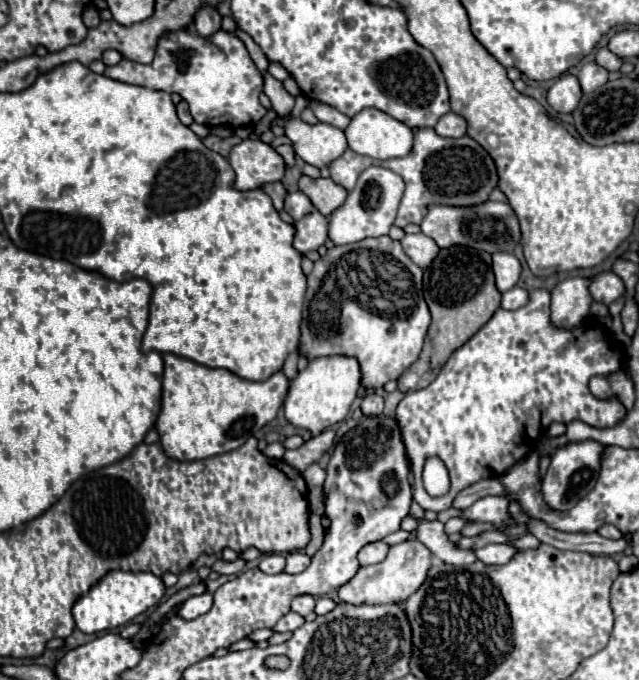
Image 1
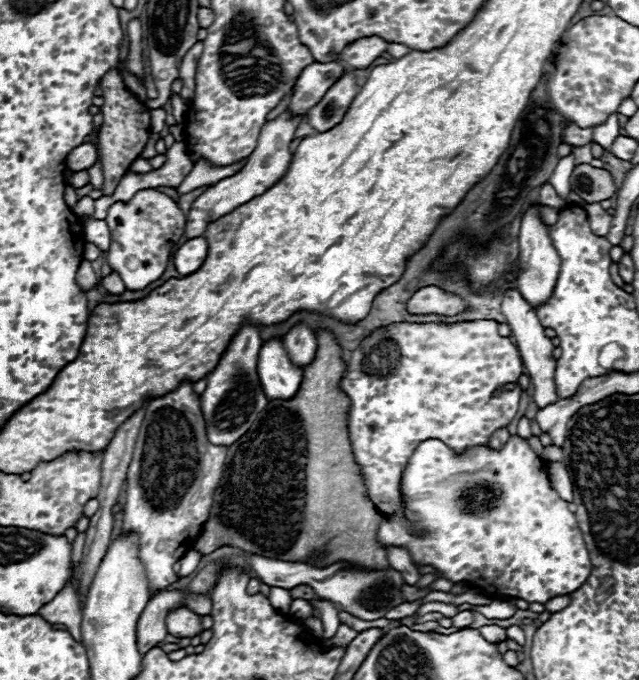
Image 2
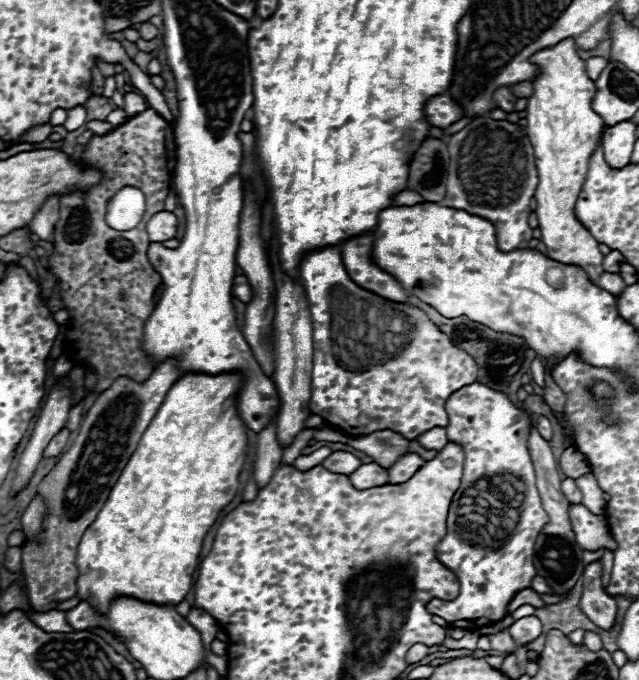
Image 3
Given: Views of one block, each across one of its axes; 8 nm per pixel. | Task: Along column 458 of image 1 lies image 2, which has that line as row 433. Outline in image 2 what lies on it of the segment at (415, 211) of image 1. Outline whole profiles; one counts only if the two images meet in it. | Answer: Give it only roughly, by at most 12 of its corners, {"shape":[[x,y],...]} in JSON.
{"shape":[[190,382],[146,408],[126,472],[150,594],[178,580],[222,478]]}

